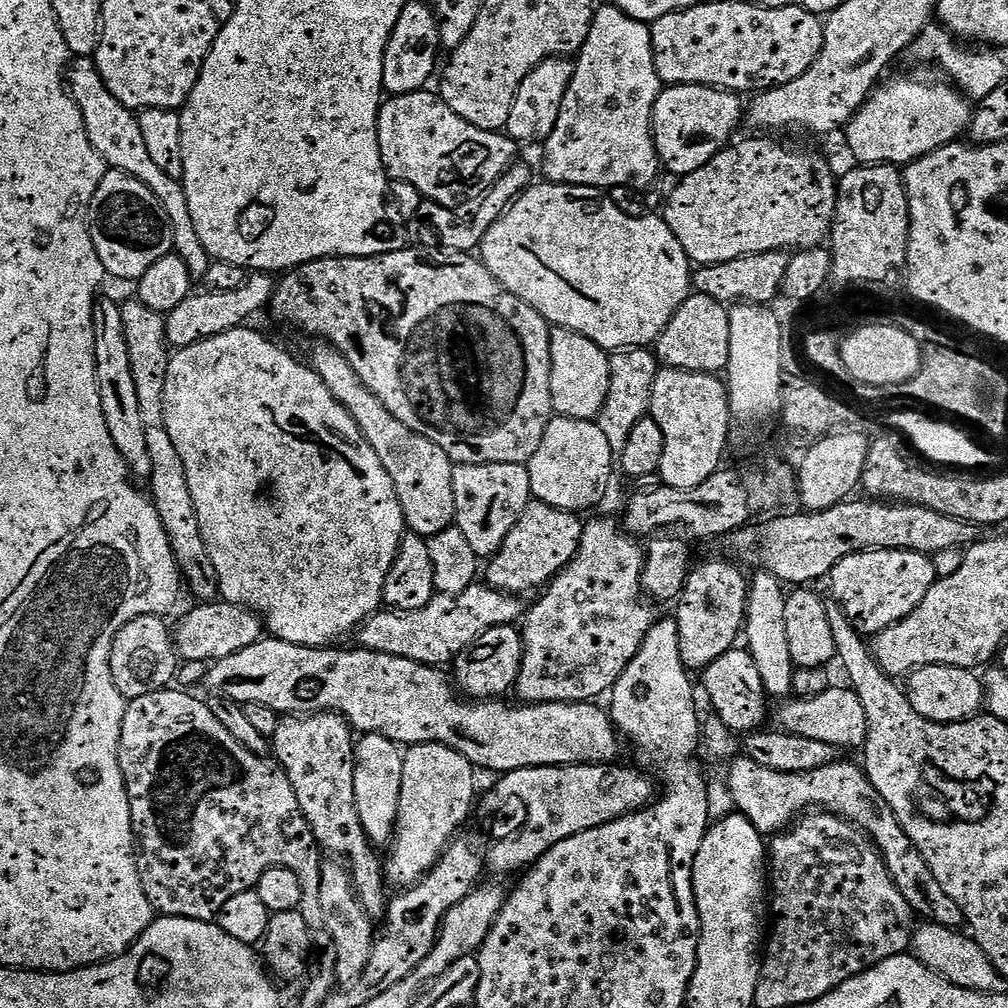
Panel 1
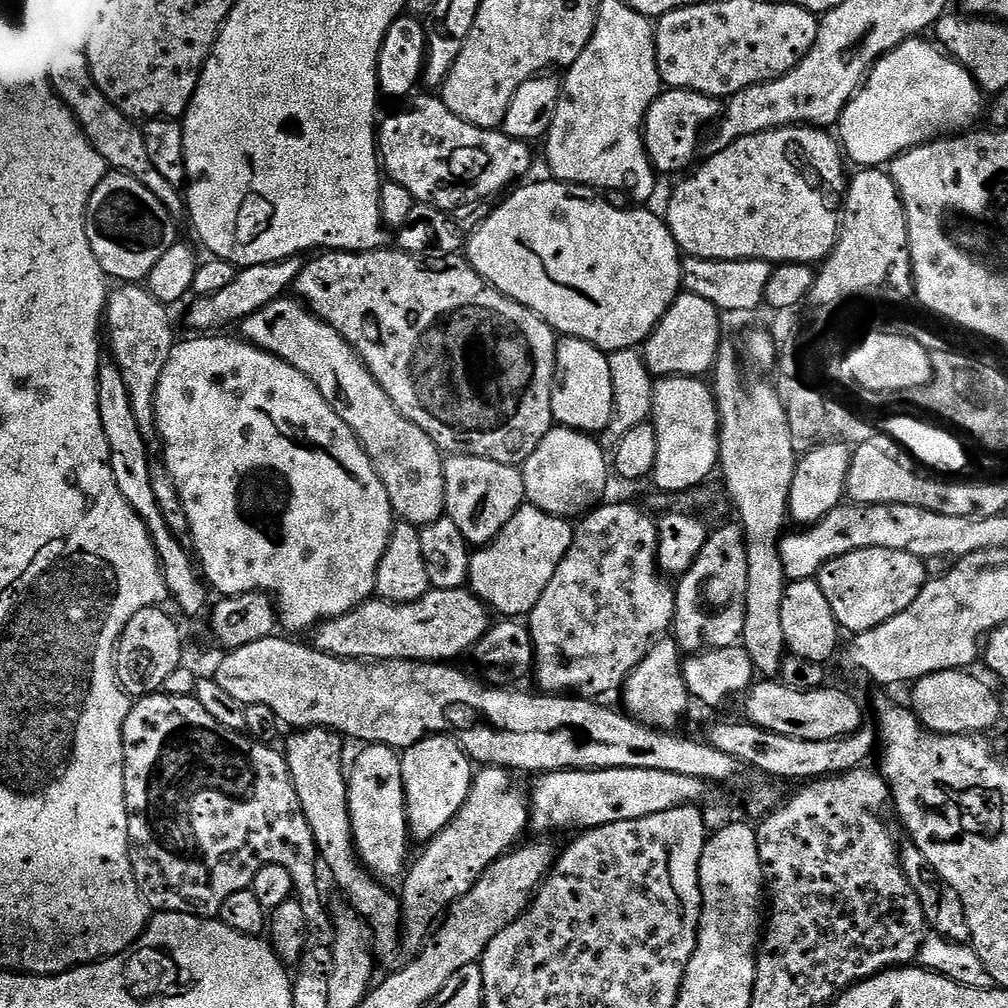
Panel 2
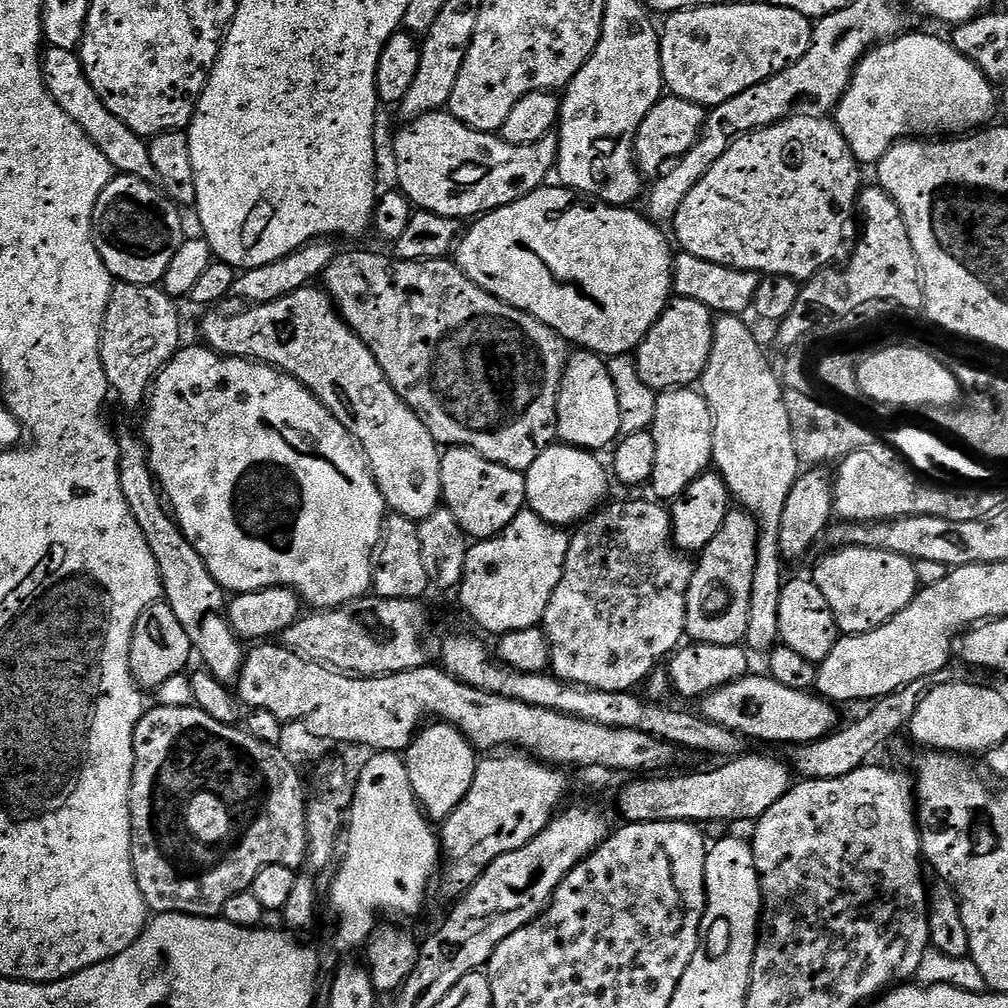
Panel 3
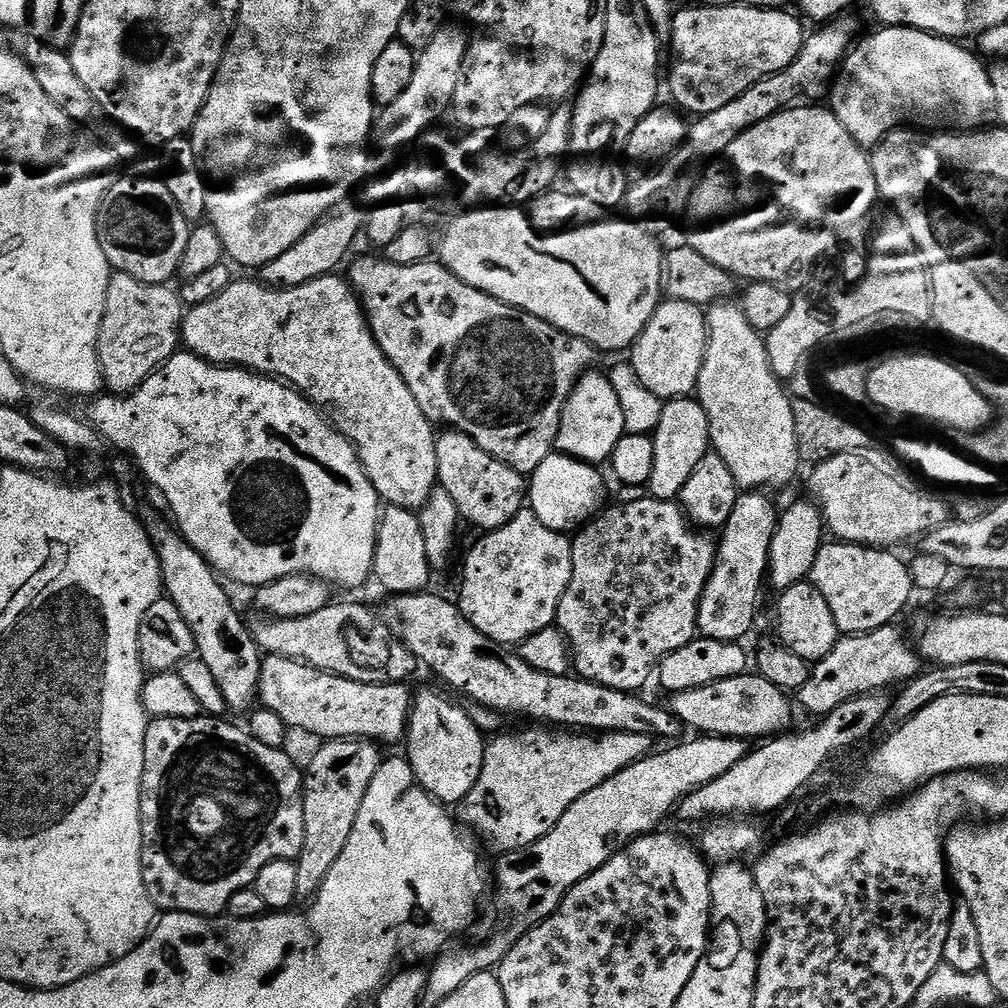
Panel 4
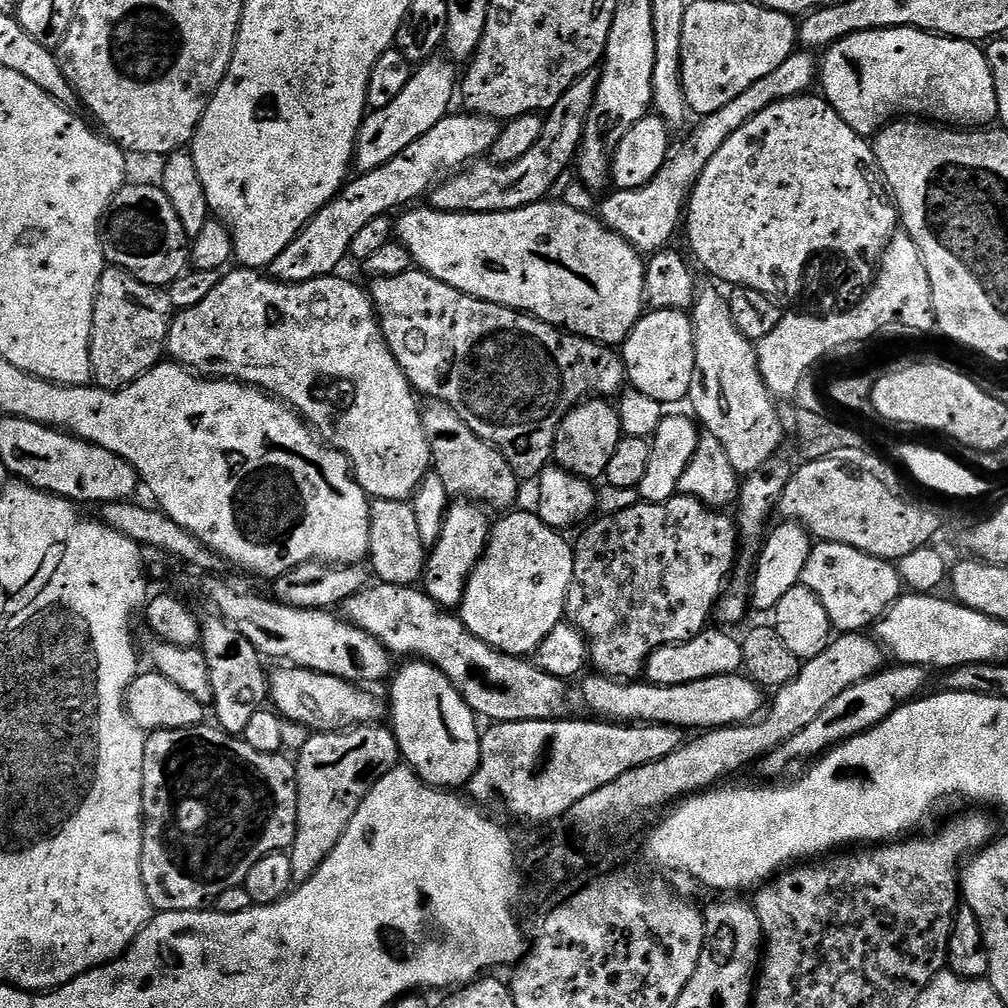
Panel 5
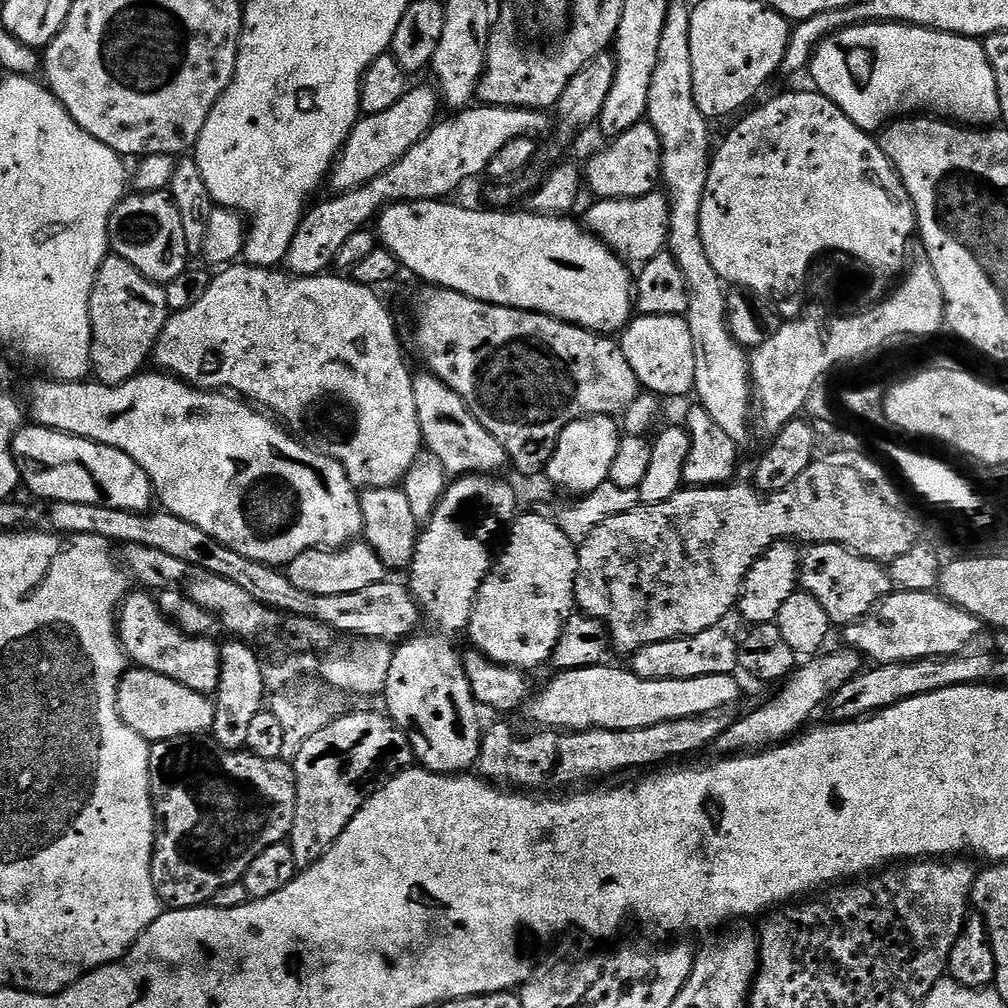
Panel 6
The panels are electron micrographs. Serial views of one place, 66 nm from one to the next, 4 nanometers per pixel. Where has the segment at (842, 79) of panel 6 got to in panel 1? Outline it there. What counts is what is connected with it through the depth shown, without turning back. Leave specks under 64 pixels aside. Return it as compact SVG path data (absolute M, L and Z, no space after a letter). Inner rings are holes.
M908 76L881 83L848 123L846 135L856 159L853 161L860 166L907 166L947 144L957 143L963 137L960 135L969 131L974 108L963 92L948 84L923 84Z

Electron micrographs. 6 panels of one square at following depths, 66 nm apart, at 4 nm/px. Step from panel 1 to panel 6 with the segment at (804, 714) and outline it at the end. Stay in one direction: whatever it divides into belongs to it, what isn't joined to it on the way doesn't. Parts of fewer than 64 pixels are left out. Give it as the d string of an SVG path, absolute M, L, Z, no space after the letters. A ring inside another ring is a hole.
M608 667L557 671L556 677L524 705L522 715L540 730L642 730L646 726L658 726L658 722L674 722L678 718L705 716L707 712L731 708L740 696L740 684L735 675L706 674L706 678L647 680L638 678L627 667Z

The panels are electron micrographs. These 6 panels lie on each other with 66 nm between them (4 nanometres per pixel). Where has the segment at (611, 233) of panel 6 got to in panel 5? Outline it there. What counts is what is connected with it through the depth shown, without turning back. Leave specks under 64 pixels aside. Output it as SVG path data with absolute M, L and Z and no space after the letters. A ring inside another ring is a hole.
M800 50L789 56L778 70L766 74L766 78L758 78L750 90L742 90L738 98L733 98L731 102L726 102L722 110L714 110L714 114L701 116L695 122L696 129L693 130L692 136L688 136L680 145L671 149L670 155L664 161L662 170L646 186L641 188L621 188L612 190L599 201L598 216L604 221L604 225L611 232L616 232L626 242L630 242L636 247L637 252L641 254L651 254L667 249L672 240L672 235L676 231L681 231L682 221L686 216L686 205L688 197L692 195L692 188L698 182L702 170L722 150L722 142L750 122L754 114L766 110L779 100L785 100L791 96L803 96L809 91L808 88L818 76L818 64L814 59L813 53L808 50Z

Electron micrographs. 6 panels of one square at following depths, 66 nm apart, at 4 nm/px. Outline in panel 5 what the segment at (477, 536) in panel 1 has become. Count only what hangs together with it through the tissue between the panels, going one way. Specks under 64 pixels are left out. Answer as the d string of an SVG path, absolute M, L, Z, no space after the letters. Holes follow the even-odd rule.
M439 402L427 406L429 408L425 407L422 415L426 438L432 446L432 468L438 478L442 478L449 497L479 502L489 509L511 509L520 492L521 481L510 462L506 462L506 458L495 446L478 438L478 434L474 434L474 430L470 430L470 426L466 426L466 422L462 422L458 414L450 410L450 406Z

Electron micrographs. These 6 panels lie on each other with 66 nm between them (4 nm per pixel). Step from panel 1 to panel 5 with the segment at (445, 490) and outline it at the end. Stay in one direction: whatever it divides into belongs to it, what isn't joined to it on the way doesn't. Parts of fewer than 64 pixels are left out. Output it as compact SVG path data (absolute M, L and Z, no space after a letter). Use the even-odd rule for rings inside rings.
M237 267L235 271L225 271L221 275L218 286L214 286L214 290L210 290L209 296L202 302L198 302L198 306L185 312L177 311L175 313L173 322L168 327L167 355L175 363L184 365L185 368L201 377L227 378L242 384L251 384L275 396L277 400L283 400L288 407L295 408L301 417L319 433L323 443L337 448L348 459L349 464L352 465L352 475L356 477L364 493L372 500L411 501L412 495L416 493L418 486L432 468L432 446L426 438L421 405L416 405L417 393L414 391L412 383L406 378L402 366L398 366L398 362L386 342L384 331L380 329L380 322L376 318L376 310L372 307L371 295L365 289L363 292L358 285L343 280L340 274L323 276L301 284L282 284L280 281L271 279L250 268Z

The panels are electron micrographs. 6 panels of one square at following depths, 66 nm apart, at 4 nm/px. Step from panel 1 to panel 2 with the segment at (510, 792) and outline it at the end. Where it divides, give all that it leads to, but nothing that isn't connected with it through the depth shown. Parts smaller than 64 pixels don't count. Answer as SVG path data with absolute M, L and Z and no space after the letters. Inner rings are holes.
M569 768L566 772L546 772L535 777L536 785L530 791L530 828L536 832L564 832L567 828L587 830L610 826L614 822L630 822L650 818L674 810L683 804L699 805L709 785L686 774L670 774L670 770L634 770L633 768L595 768L592 772L579 772Z

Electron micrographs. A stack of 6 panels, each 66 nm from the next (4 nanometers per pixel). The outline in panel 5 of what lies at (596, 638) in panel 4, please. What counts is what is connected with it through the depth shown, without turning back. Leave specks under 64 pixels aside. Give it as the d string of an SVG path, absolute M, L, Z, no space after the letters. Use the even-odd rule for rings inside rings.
M679 494L671 496L666 502L641 502L621 512L608 512L602 516L604 517L601 520L593 519L587 525L589 528L581 534L580 541L575 541L574 574L568 587L566 620L588 640L591 667L601 676L611 676L621 682L628 682L643 673L644 661L655 648L664 648L667 644L681 644L709 627L708 619L713 619L716 602L724 593L726 581L733 575L738 563L738 529L735 519L727 511L710 508L700 500Z

